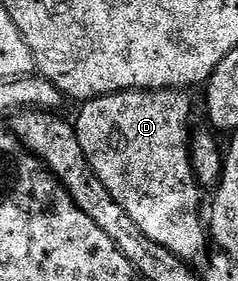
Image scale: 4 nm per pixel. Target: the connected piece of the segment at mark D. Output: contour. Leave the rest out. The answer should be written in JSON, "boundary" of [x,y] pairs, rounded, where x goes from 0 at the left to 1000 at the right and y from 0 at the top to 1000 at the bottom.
{"boundary":[[[521,320],[508,335],[441,335],[429,349],[391,349],[349,367],[332,381],[336,409],[311,420],[311,445],[328,498],[345,512],[345,541],[361,541],[361,569],[378,569],[378,598],[395,598],[412,641],[429,641],[429,655],[445,655],[462,698],[479,698],[479,712],[496,712],[496,726],[513,726],[513,740],[555,772],[563,797],[580,797],[580,811],[618,847],[647,854],[647,868],[681,868],[681,883],[697,883],[731,911],[769,918],[777,932],[807,940],[819,936],[819,918],[870,875],[882,875],[882,847],[866,829],[861,794],[857,804],[840,794],[840,762],[824,751],[840,733],[849,676],[824,641],[815,562],[798,544],[790,445],[807,434],[807,349],[790,335],[803,331],[773,320]]]}

